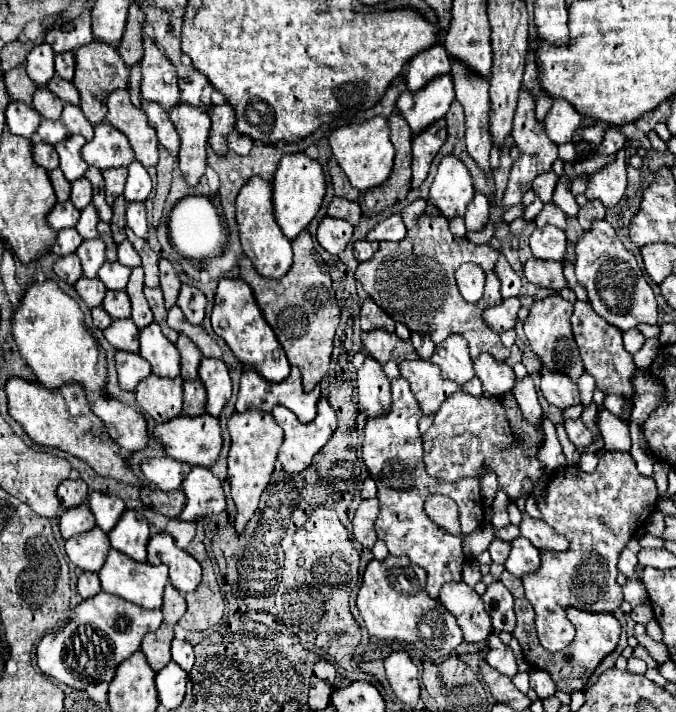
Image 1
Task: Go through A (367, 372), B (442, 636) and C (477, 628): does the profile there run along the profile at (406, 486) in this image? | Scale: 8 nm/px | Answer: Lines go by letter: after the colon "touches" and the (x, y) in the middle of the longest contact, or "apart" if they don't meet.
A: touches (391, 403)
B: touches (419, 567)
C: touches (446, 583)

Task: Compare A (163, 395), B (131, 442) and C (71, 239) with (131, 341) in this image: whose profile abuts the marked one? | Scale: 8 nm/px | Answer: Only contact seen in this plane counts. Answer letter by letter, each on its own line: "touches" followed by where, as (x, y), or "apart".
A: apart
B: apart
C: apart

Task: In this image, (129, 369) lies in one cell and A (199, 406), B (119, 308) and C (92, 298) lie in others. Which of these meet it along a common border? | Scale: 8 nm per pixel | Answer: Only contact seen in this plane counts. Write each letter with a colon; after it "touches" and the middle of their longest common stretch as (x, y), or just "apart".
A: apart
B: apart
C: apart

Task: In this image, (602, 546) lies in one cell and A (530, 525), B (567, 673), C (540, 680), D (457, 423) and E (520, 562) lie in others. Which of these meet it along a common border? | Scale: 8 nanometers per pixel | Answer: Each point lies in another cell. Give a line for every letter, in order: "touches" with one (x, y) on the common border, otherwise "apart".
A: touches (560, 534)
B: touches (569, 621)
C: apart
D: touches (544, 493)
E: touches (536, 569)

